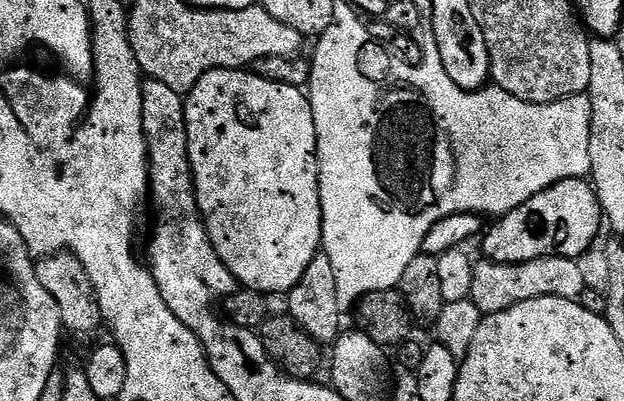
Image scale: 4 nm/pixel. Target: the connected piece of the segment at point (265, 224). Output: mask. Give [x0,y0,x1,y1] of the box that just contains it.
[191,69,323,295]

